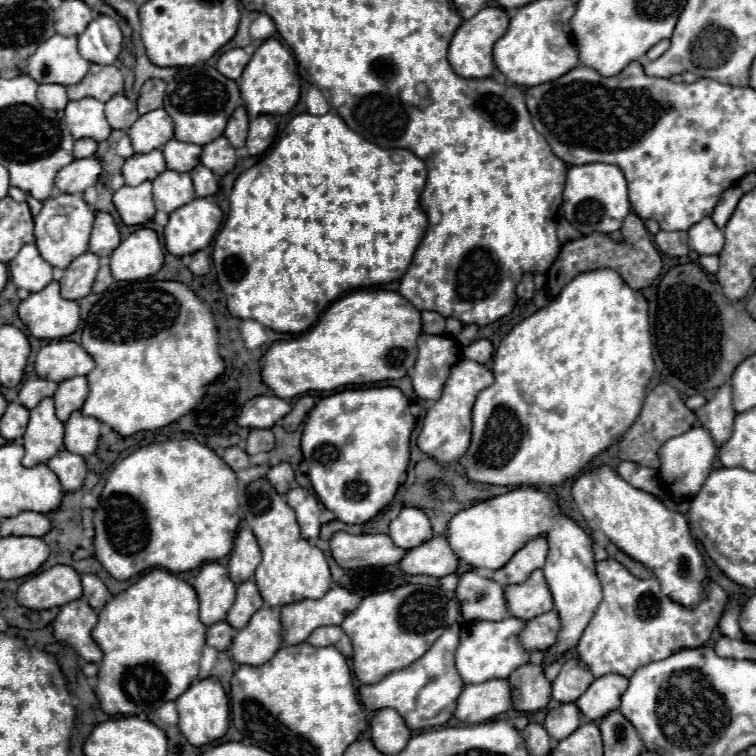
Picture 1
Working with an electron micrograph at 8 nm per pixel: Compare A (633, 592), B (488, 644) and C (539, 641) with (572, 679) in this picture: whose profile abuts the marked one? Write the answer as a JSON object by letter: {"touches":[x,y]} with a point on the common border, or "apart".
{"A":{"touches":[587,666]},"B":"apart","C":"apart"}

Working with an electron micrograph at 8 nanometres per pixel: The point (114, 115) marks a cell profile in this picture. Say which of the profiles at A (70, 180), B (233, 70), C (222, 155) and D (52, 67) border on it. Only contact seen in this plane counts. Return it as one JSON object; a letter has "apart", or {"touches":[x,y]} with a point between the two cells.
{"A":"apart","B":"apart","C":"apart","D":"apart"}

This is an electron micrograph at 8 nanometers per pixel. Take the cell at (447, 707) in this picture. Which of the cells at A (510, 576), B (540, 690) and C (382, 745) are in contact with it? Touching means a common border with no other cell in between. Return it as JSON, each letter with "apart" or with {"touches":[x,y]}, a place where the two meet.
{"A":"apart","B":"apart","C":{"touches":[397,712]}}

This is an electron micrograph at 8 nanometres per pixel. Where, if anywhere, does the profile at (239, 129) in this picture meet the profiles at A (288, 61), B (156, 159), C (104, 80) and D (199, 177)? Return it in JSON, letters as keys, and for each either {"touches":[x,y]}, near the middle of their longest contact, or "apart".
{"A":{"touches":[246,110]},"B":"apart","C":"apart","D":"apart"}

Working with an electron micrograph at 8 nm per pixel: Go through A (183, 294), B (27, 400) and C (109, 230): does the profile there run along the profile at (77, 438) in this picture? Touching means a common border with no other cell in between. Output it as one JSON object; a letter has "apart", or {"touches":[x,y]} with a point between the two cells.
{"A":{"touches":[91,416]},"B":"apart","C":"apart"}

